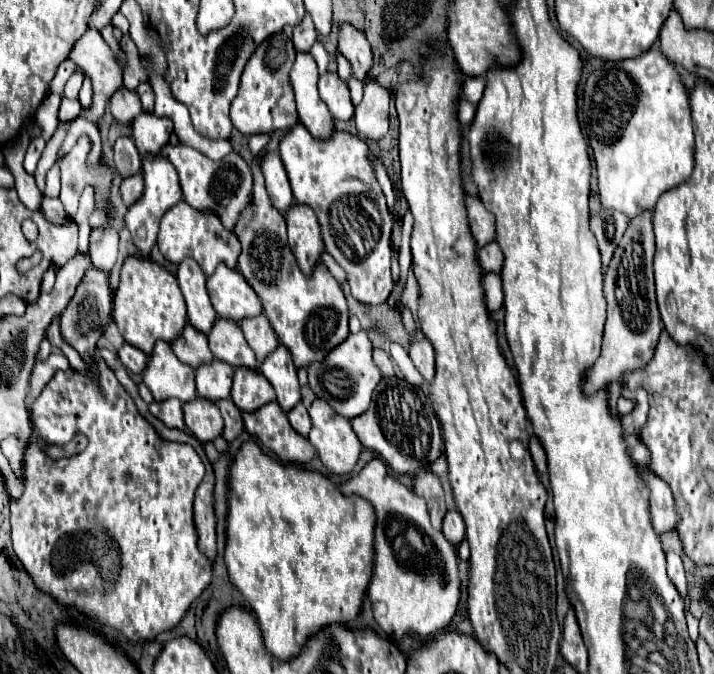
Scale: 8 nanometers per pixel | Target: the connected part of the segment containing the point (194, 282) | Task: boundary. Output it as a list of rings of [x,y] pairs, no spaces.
[[[183,260],[177,270],[177,282],[187,304],[187,322],[197,332],[209,334],[217,316],[211,308],[211,300],[205,288],[205,276],[203,272],[199,272],[199,264],[195,264],[195,260]]]

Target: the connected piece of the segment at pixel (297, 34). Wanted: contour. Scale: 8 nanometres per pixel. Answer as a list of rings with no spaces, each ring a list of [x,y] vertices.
[[[305,16],[295,28],[293,28],[293,44],[301,52],[309,52],[311,46],[317,42],[317,32],[315,26],[311,24],[311,18]]]

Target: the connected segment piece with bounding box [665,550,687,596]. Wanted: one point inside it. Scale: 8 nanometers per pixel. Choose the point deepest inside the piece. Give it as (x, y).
(674, 565)

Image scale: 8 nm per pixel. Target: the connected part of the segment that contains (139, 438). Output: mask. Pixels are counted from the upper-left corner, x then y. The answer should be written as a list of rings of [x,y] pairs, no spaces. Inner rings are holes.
[[[99,360],[99,384],[97,386],[91,380],[87,380],[85,376],[71,370],[71,368],[57,372],[31,406],[31,434],[29,434],[29,440],[23,442],[21,438],[13,436],[7,442],[3,442],[1,448],[3,448],[3,454],[9,460],[15,476],[23,482],[21,498],[11,502],[11,506],[9,506],[9,510],[11,510],[11,518],[9,518],[11,520],[11,540],[13,540],[13,550],[15,550],[17,558],[21,560],[27,574],[33,578],[35,586],[41,592],[47,592],[49,596],[55,596],[55,600],[61,606],[73,606],[81,614],[91,616],[97,622],[119,630],[131,642],[153,640],[159,632],[175,628],[181,622],[181,618],[185,616],[185,612],[189,610],[191,602],[211,582],[211,562],[197,548],[197,530],[195,530],[195,524],[193,524],[193,494],[195,494],[195,488],[199,486],[199,482],[205,474],[205,466],[203,466],[201,458],[197,456],[197,452],[189,444],[173,444],[173,442],[161,440],[157,436],[157,432],[153,428],[149,428],[149,422],[137,412],[131,396],[117,382],[115,374],[109,370],[109,366],[103,360]],[[77,434],[83,434],[87,438],[87,446],[81,452],[75,452],[75,454],[71,454],[67,458],[61,458],[61,460],[53,460],[49,454],[43,452],[43,444],[69,442]]]

